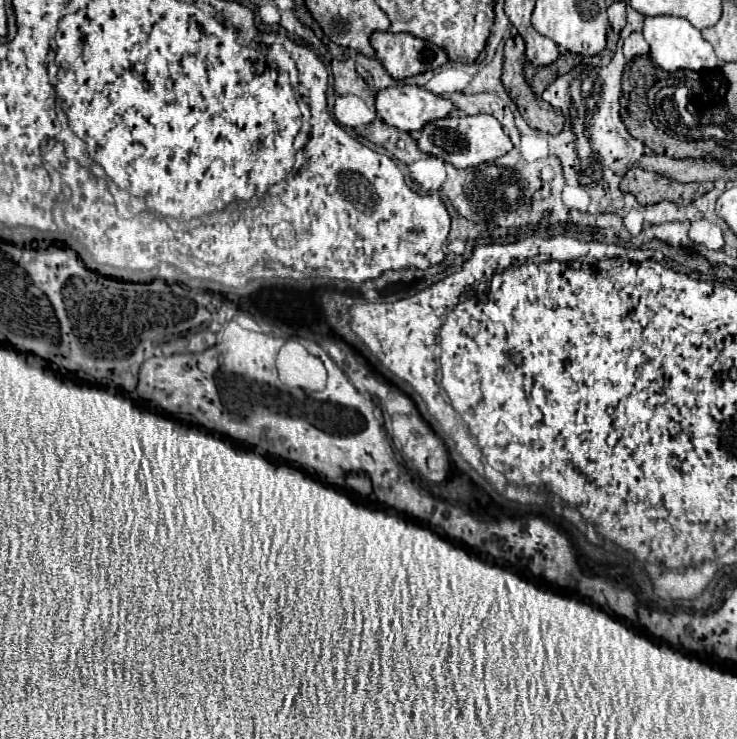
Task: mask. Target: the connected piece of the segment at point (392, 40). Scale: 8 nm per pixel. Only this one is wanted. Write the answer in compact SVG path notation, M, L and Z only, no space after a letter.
M375 31L371 35L371 45L377 53L377 59L393 79L407 79L425 71L433 71L449 61L441 47L409 33Z

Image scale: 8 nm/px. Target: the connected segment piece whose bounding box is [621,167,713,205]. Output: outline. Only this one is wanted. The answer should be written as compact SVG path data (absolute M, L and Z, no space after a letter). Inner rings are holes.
M631 167L621 181L621 191L635 195L641 205L653 205L661 201L691 205L709 189L713 189L713 183L677 183L663 175L643 171L641 167Z

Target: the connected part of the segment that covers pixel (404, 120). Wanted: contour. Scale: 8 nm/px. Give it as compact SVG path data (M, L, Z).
M401 85L401 87L389 87L389 89L381 89L377 93L377 99L375 99L375 105L377 105L377 115L391 127L397 127L401 131L407 131L407 133L417 133L421 131L429 121L437 121L437 119L443 119L443 117L449 117L453 111L457 111L457 107L441 97L441 95L435 95L431 91L427 91L425 87L417 87L417 85Z

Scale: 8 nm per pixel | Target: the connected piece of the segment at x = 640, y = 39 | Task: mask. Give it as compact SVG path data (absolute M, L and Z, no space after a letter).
M631 33L631 35L625 39L623 53L625 53L627 59L639 57L639 55L649 55L649 45L647 45L643 33Z

